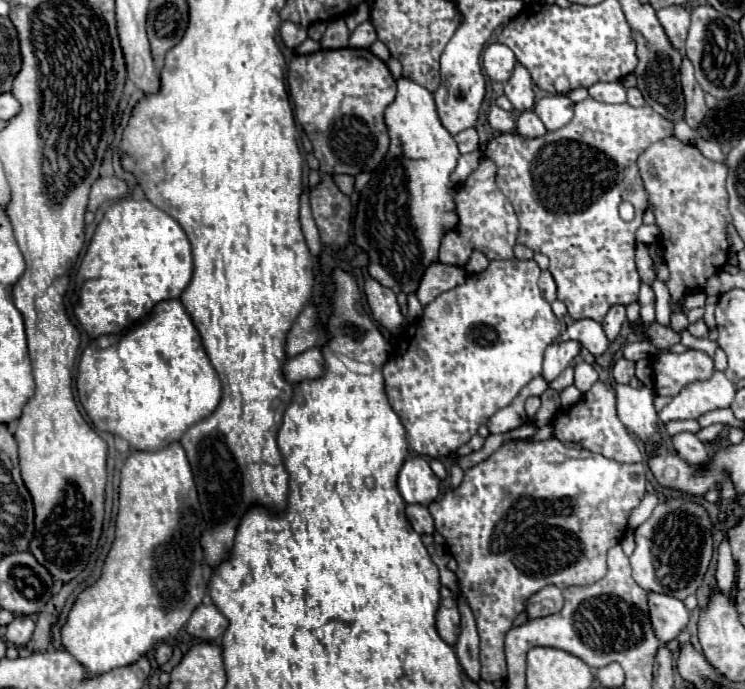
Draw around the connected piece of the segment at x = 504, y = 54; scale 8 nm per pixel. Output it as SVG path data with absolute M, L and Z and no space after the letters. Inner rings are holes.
M491 43L483 49L483 69L491 81L507 81L513 73L515 55L507 45Z

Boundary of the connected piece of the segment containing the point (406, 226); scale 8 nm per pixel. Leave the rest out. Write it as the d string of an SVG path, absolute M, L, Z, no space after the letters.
M407 77L397 79L395 101L385 109L385 125L391 137L391 147L377 171L373 173L371 181L361 191L353 227L357 245L369 253L369 275L393 293L407 295L417 291L425 267L437 261L443 233L457 225L457 215L453 213L455 191L449 181L449 175L455 169L461 153L457 149L455 139L449 135L449 131L441 125L437 117L433 95Z

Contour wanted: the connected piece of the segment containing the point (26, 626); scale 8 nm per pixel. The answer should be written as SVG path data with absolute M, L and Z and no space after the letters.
M17 615L9 625L7 625L7 641L13 643L13 645L25 645L31 635L33 635L33 629L35 629L35 623L29 615Z

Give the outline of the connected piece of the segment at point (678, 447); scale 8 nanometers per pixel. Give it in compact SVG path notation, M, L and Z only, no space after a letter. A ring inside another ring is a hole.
M693 433L675 435L673 447L681 455L681 459L685 459L685 463L689 463L691 467L701 467L701 465L709 463L709 455L707 455L705 445Z

